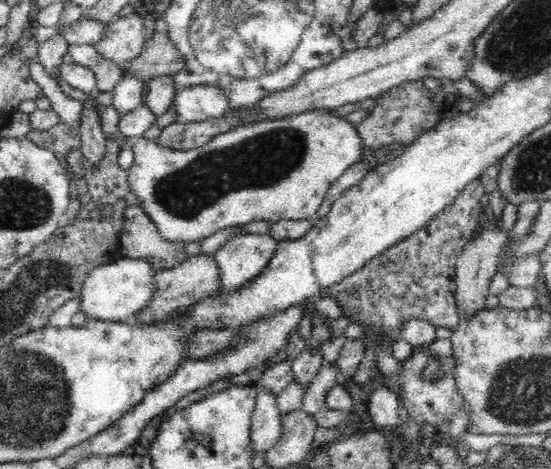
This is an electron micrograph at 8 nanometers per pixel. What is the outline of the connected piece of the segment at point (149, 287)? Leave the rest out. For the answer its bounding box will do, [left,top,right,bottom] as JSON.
[80,257,155,322]

